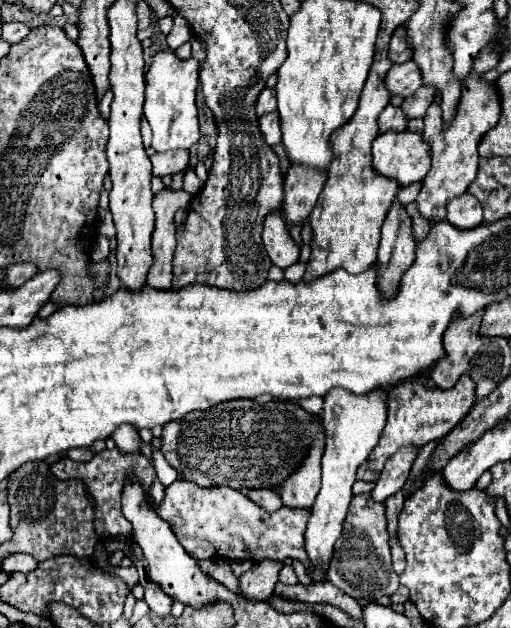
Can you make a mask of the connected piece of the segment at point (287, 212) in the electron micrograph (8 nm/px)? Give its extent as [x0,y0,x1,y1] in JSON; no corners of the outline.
[283,168,327,226]

